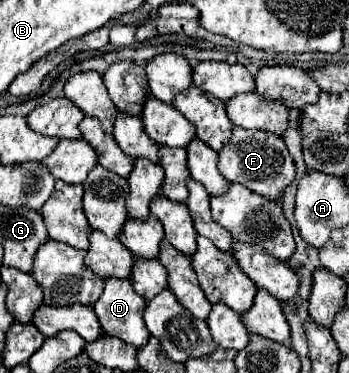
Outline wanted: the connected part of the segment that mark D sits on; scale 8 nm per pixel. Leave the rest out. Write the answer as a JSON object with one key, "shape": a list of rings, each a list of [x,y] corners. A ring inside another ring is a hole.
{"shape":[[[105,279],[105,291],[93,305],[103,331],[113,337],[121,337],[121,341],[137,349],[149,339],[143,309],[145,299],[135,293],[127,279]]]}

